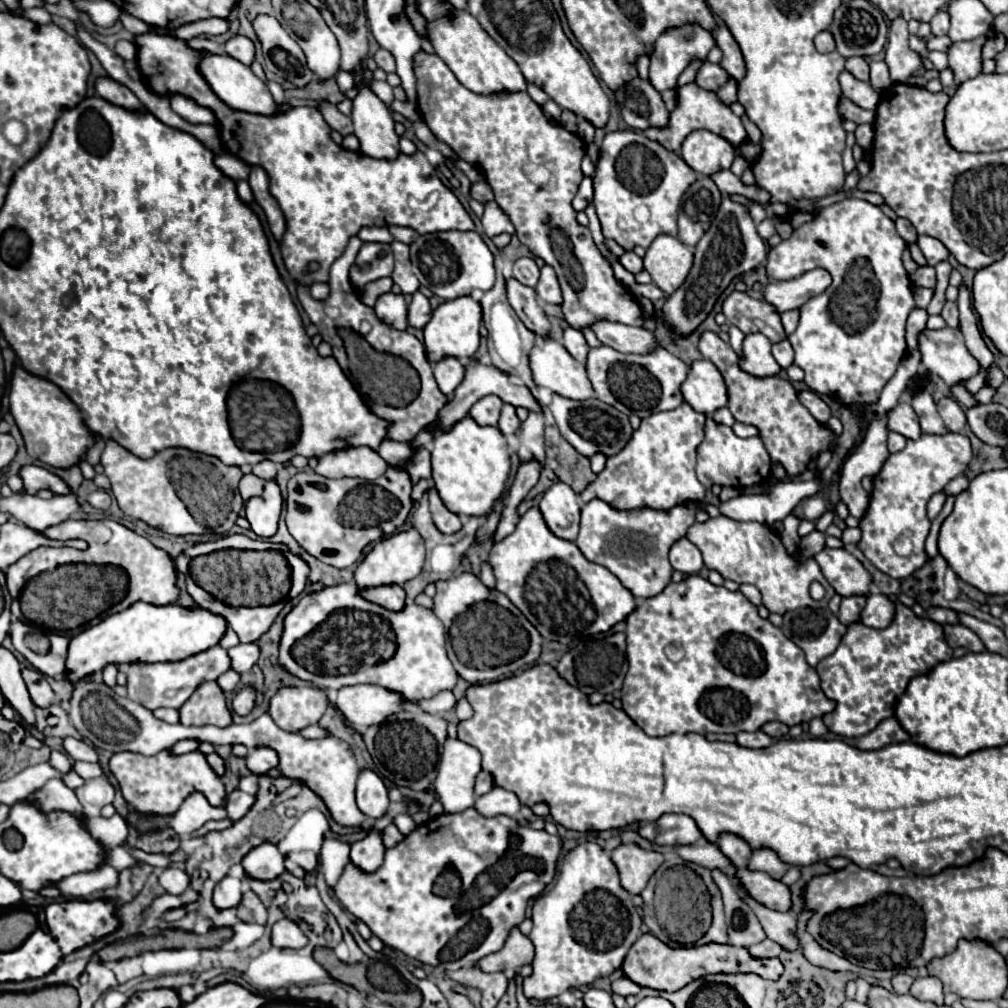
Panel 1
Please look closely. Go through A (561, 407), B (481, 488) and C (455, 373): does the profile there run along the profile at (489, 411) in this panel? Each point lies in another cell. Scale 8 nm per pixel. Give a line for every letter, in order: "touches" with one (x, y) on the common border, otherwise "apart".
A: apart
B: touches (480, 423)
C: apart

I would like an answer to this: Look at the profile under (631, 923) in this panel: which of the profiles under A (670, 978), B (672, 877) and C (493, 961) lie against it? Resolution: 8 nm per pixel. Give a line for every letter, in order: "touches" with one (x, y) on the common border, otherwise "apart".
A: touches (629, 950)
B: touches (642, 917)
C: touches (534, 948)

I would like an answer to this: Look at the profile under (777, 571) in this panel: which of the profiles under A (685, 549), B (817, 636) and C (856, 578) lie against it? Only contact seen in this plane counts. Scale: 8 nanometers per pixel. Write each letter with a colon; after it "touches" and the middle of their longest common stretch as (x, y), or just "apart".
A: touches (698, 548)
B: touches (805, 607)
C: touches (824, 575)

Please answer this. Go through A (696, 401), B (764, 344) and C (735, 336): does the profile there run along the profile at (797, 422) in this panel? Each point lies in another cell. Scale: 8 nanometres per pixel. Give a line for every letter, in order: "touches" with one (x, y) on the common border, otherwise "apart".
A: touches (721, 375)
B: touches (753, 375)
C: touches (734, 350)

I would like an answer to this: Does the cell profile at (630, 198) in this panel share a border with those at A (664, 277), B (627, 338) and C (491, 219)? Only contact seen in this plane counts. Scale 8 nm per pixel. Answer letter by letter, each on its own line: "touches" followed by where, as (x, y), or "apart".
A: touches (658, 235)
B: apart
C: apart

